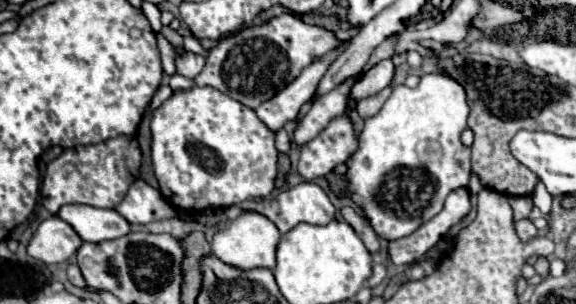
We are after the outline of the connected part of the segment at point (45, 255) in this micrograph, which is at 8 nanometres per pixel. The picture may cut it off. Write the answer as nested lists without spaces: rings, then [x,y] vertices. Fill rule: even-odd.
[[[51,216],[33,232],[27,244],[27,254],[43,264],[63,264],[79,250],[81,242],[83,240],[71,226],[67,226],[67,222]]]

